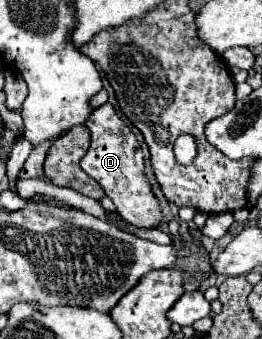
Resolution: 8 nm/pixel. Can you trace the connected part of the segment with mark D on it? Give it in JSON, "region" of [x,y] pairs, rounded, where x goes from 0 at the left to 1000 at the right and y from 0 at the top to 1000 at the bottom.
{"region":[[[401,301],[393,313],[347,330],[324,372],[347,389],[347,431],[309,472],[309,496],[385,543],[401,572],[431,590],[454,619],[454,637],[531,673],[599,673],[622,661],[622,637],[607,619],[599,578],[576,560],[569,531],[546,507],[546,448],[515,395],[485,378],[485,366],[439,336],[431,313]]]}

